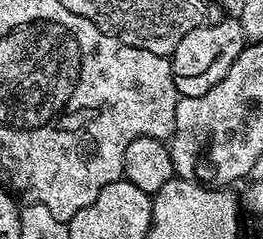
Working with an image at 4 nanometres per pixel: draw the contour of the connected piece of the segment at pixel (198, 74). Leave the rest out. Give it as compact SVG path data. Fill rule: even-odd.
M231 16L231 18L217 22L218 20L193 29L177 44L177 48L169 56L174 86L180 97L192 98L193 96L204 95L213 84L219 83L224 78L226 72L232 67L233 61L247 44L244 30L236 17Z

